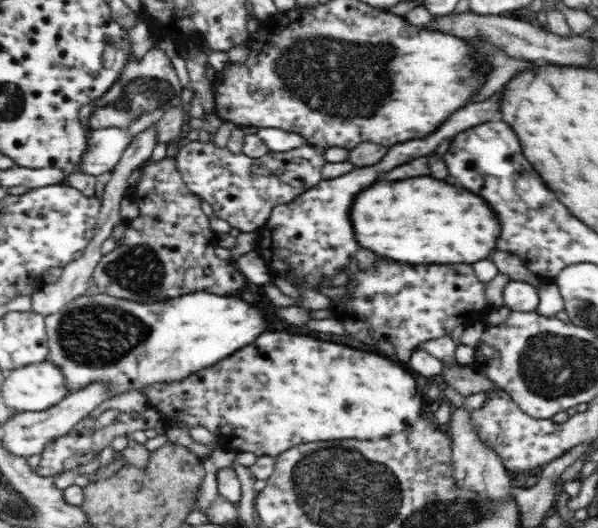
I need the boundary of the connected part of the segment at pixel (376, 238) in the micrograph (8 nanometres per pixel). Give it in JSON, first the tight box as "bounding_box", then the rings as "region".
{"bounding_box":[351,177,499,265],"region":[[[431,177],[375,183],[355,199],[351,219],[361,247],[413,265],[477,263],[495,251],[499,239],[499,219],[487,201]]]}

